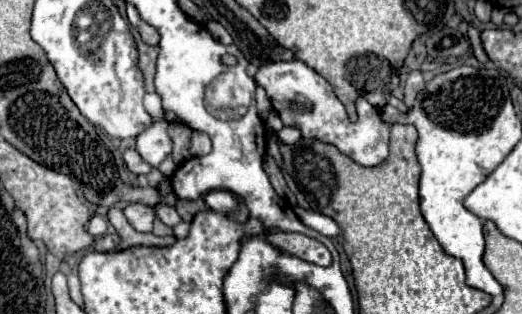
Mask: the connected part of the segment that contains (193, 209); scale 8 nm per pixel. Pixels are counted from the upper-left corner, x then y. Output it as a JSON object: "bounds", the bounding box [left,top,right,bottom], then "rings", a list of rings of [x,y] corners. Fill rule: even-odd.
{"bounds":[177,200,205,222],"rings":[[[177,200],[177,212],[179,212],[179,216],[181,216],[185,222],[191,222],[193,216],[195,216],[199,210],[205,210],[205,204],[201,204],[201,200],[197,200],[197,202]]]}

